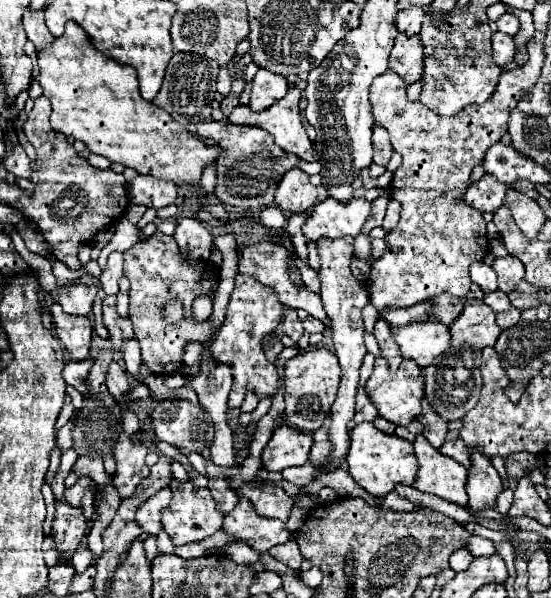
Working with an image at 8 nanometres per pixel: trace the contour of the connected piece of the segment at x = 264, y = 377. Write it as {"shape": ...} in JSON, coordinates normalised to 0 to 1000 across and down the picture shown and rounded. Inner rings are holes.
{"shape":[[[430,458],[419,502],[412,508],[412,528],[397,555],[379,575],[379,589],[394,609],[416,609],[423,615],[423,649],[416,659],[416,682],[434,682],[448,656],[459,656],[470,669],[495,666],[506,652],[503,615],[481,599],[474,569],[492,559],[514,535],[514,508],[503,498],[503,488],[474,475],[459,462]]]}

